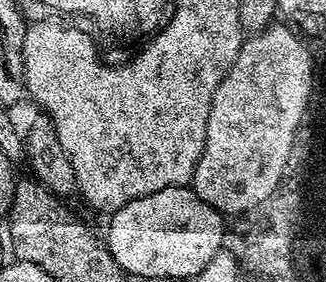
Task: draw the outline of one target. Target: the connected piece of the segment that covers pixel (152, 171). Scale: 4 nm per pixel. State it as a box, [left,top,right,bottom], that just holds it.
[24,21,206,215]

